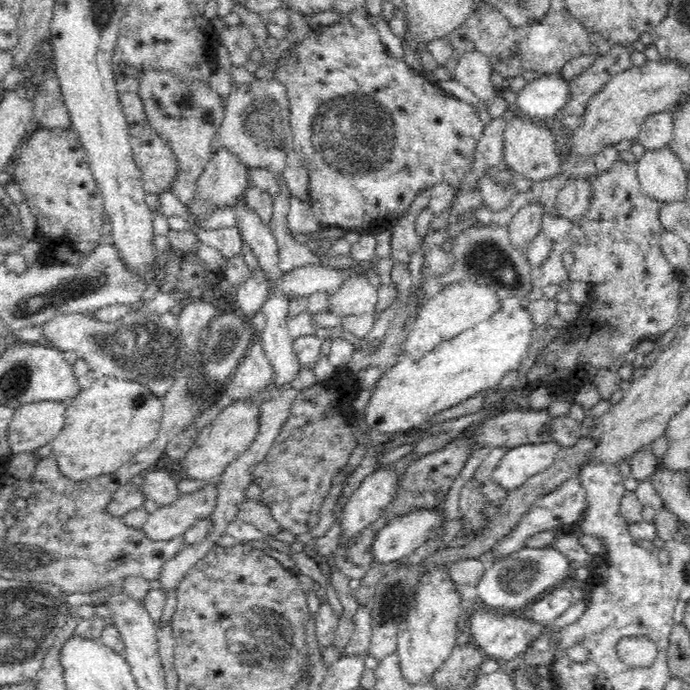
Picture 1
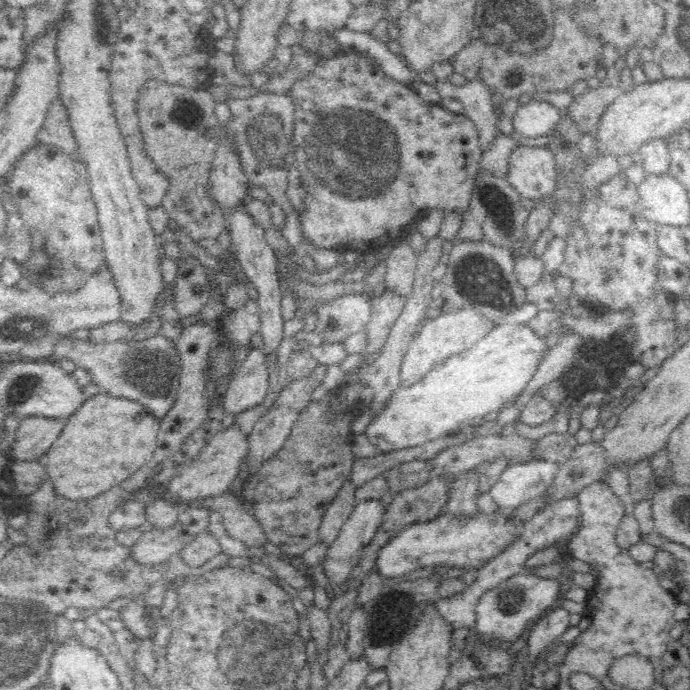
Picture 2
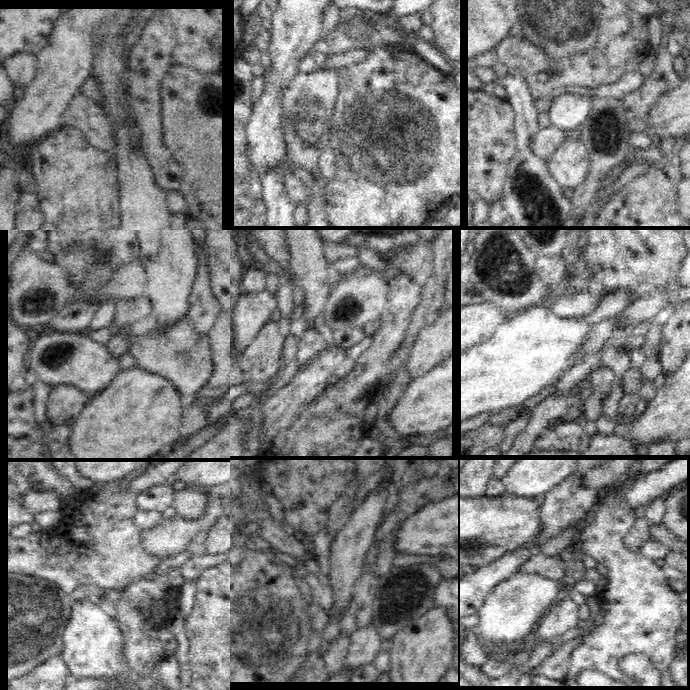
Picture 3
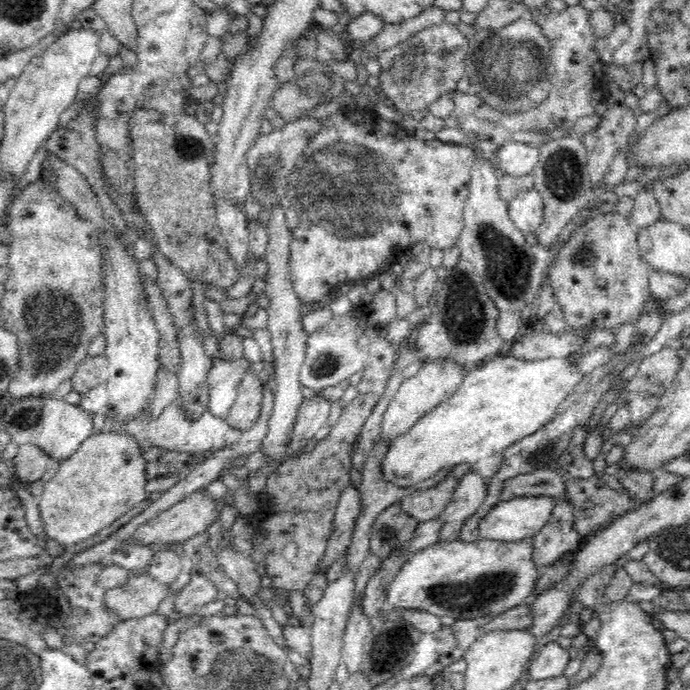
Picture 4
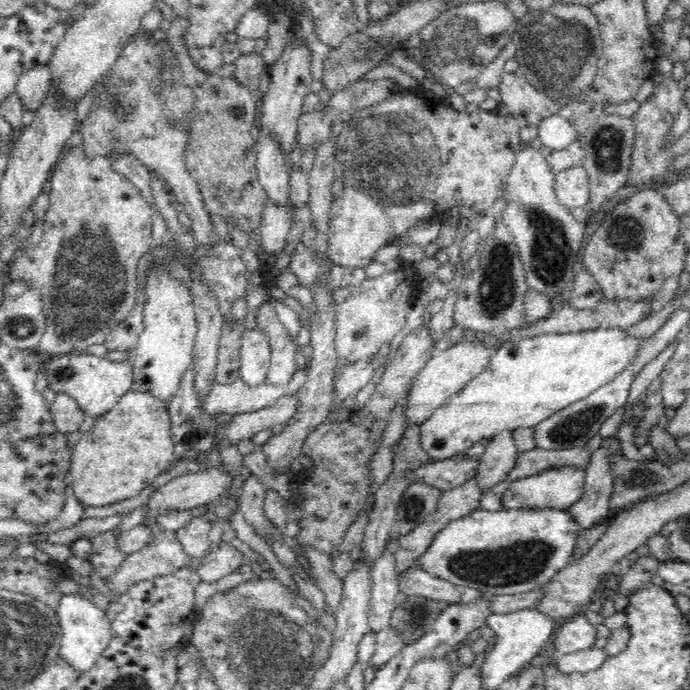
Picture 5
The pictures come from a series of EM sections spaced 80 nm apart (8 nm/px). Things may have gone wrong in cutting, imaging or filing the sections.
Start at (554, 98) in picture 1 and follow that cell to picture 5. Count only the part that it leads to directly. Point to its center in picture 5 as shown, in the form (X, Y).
(555, 133)

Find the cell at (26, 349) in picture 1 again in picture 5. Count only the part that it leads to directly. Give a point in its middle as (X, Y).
(97, 385)

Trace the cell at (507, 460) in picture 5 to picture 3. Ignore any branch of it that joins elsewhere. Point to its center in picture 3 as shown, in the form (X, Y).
(473, 480)

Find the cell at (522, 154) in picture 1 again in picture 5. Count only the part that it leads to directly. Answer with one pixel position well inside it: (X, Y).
(572, 188)

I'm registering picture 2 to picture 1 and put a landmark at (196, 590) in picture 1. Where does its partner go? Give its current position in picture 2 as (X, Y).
(190, 606)

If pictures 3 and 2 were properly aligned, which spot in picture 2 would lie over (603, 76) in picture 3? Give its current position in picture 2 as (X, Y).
(562, 84)

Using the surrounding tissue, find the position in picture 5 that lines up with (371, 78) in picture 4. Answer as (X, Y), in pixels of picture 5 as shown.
(417, 46)

